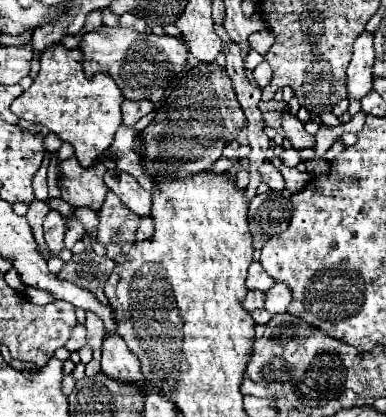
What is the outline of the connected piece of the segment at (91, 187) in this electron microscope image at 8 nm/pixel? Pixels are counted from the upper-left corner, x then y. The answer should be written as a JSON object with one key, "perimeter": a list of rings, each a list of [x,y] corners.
{"perimeter":[[[66,158],[58,162],[56,170],[62,200],[66,200],[70,206],[88,206],[92,210],[100,210],[108,190],[102,180],[102,174],[106,172],[106,166],[102,162],[84,168],[78,166],[76,158]]]}

